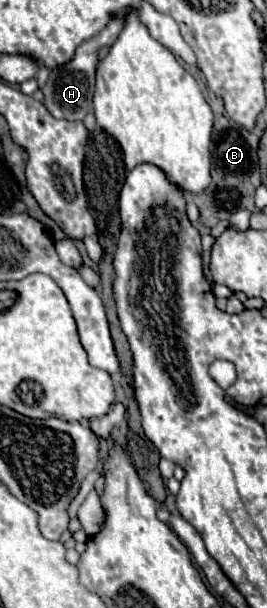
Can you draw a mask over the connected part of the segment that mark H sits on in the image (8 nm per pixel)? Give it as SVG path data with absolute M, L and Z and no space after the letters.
M117 17L113 21L109 21L109 25L97 33L95 37L91 37L89 41L81 43L75 51L75 55L71 57L71 61L53 67L49 71L49 79L47 83L41 87L43 93L43 105L45 109L57 117L57 119L67 119L67 121L83 121L83 117L87 113L93 111L93 91L95 91L95 67L99 61L99 51L105 45L113 45L113 41L117 39L119 31L123 29L123 19Z

